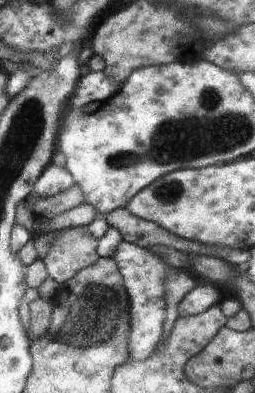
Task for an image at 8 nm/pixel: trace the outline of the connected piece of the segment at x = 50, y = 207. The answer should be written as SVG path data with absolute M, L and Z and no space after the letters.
M80 184L55 196L40 197L30 194L18 208L17 223L28 228L35 239L53 219L87 202L88 198Z

